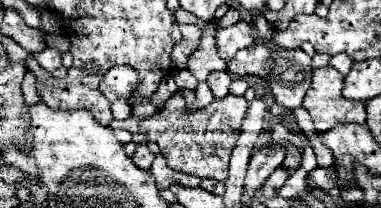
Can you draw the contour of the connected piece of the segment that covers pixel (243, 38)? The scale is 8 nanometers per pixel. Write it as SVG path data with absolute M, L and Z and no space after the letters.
M238 21L232 27L226 29L218 29L218 55L224 61L230 61L240 49L246 49L254 43L254 33L252 33L252 25L246 21Z

